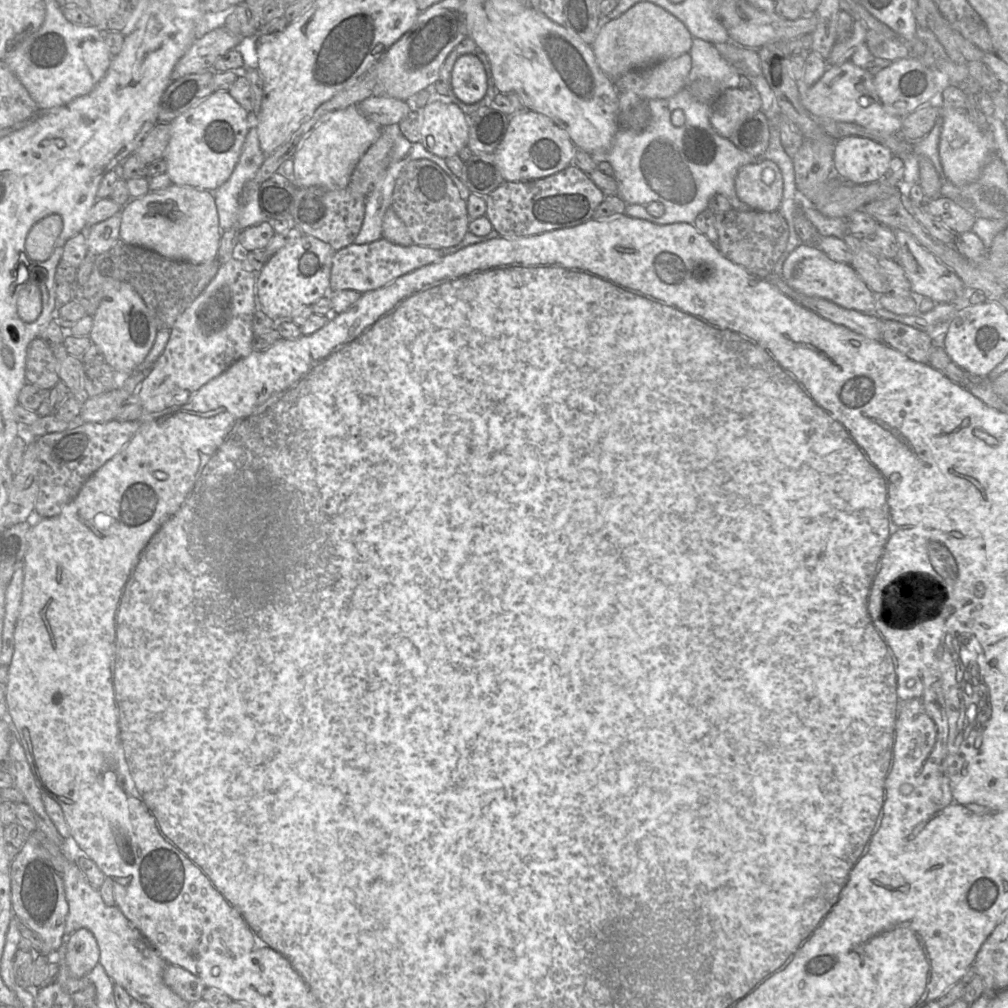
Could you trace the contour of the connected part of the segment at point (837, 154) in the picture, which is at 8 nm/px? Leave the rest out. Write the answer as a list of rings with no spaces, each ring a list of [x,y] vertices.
[[[844,137],[834,146],[834,175],[855,185],[877,182],[883,179],[893,156],[888,148],[871,139]]]

